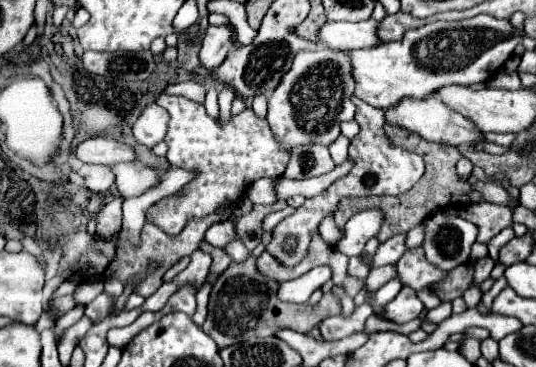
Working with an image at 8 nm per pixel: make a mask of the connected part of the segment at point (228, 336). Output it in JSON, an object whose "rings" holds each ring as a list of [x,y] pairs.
{"rings":[[[251,255],[243,263],[231,263],[229,269],[215,281],[209,297],[209,315],[203,323],[203,331],[217,343],[219,349],[227,345],[245,341],[249,337],[271,337],[277,329],[291,327],[299,333],[309,333],[319,321],[339,315],[341,305],[339,299],[331,293],[325,293],[317,305],[299,305],[299,303],[283,303],[277,297],[281,281],[275,281],[257,269],[257,259]]]}

